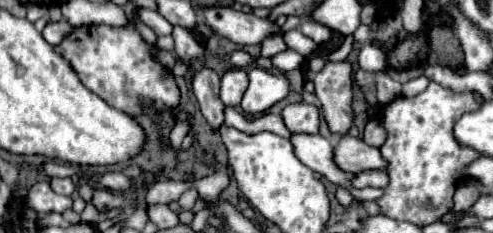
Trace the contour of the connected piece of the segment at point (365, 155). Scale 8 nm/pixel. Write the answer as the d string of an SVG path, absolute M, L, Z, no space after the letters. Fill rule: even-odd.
M343 135L333 147L333 161L343 171L365 171L365 169L385 169L385 161L377 147L365 145L359 137Z

